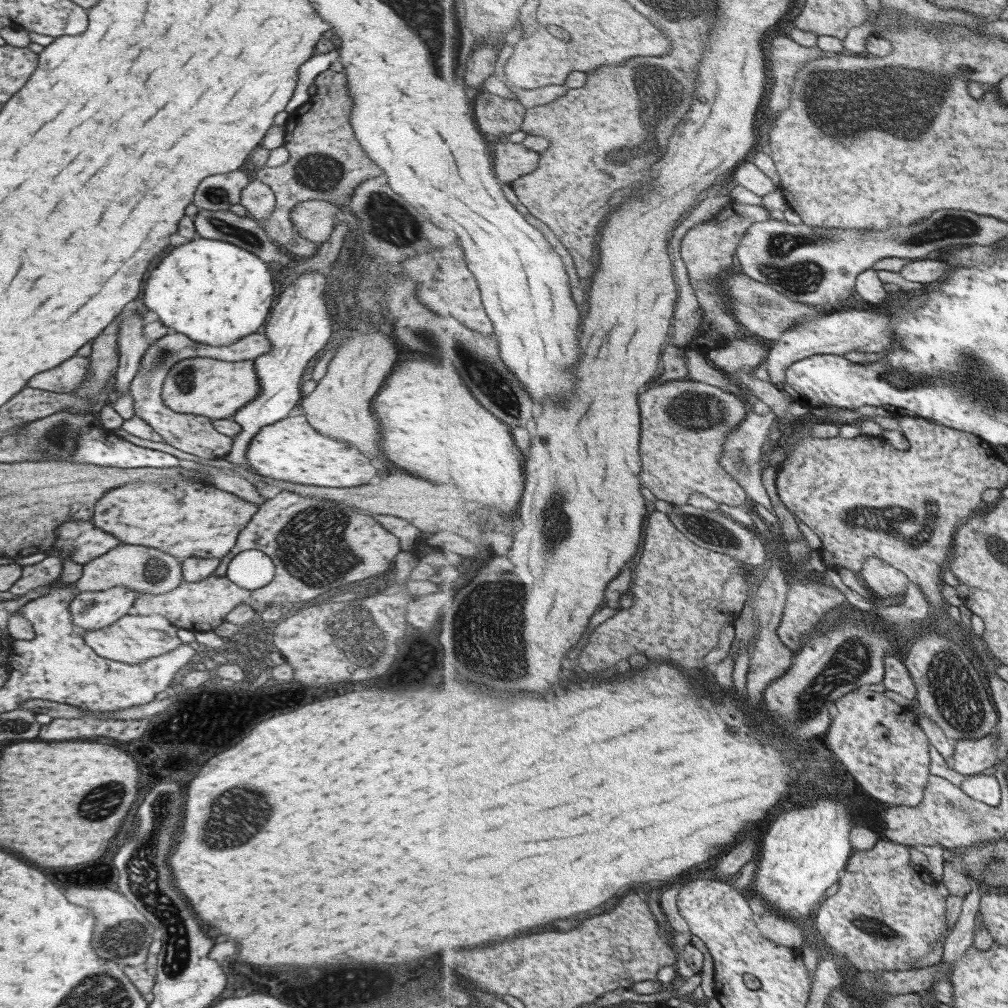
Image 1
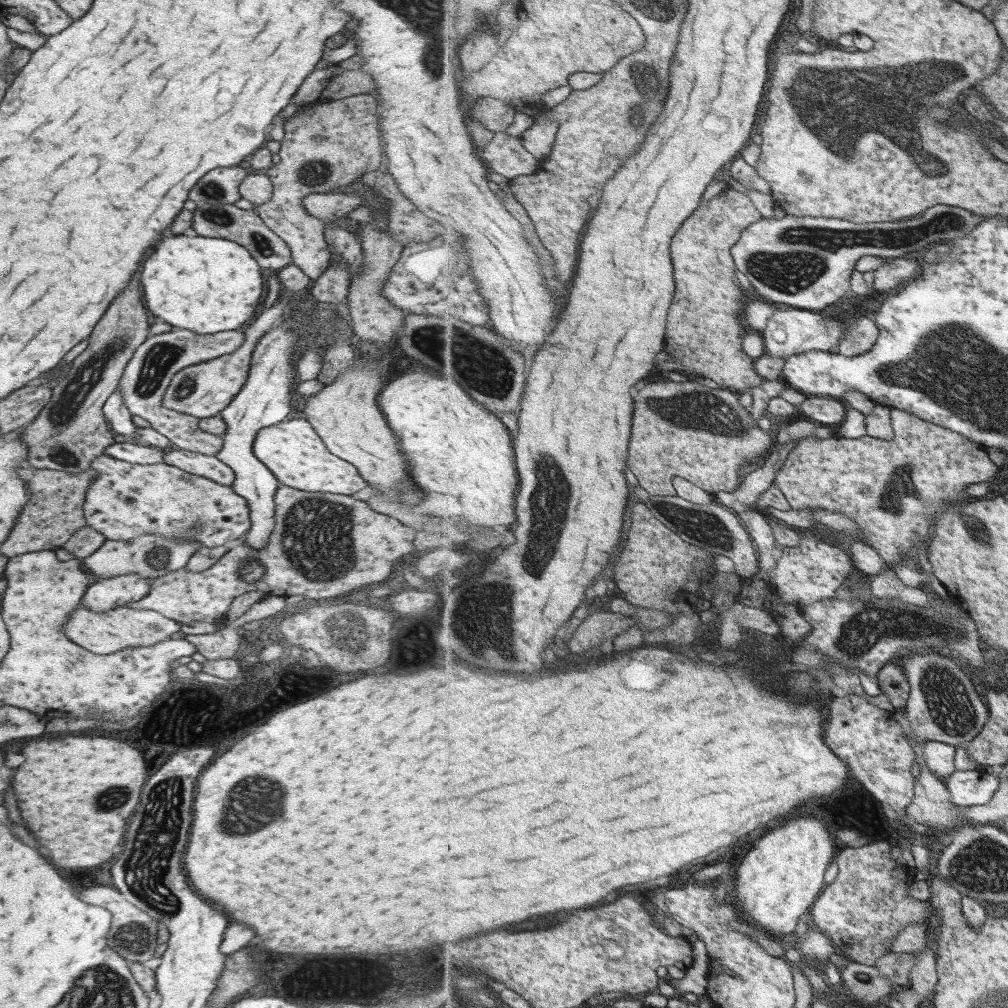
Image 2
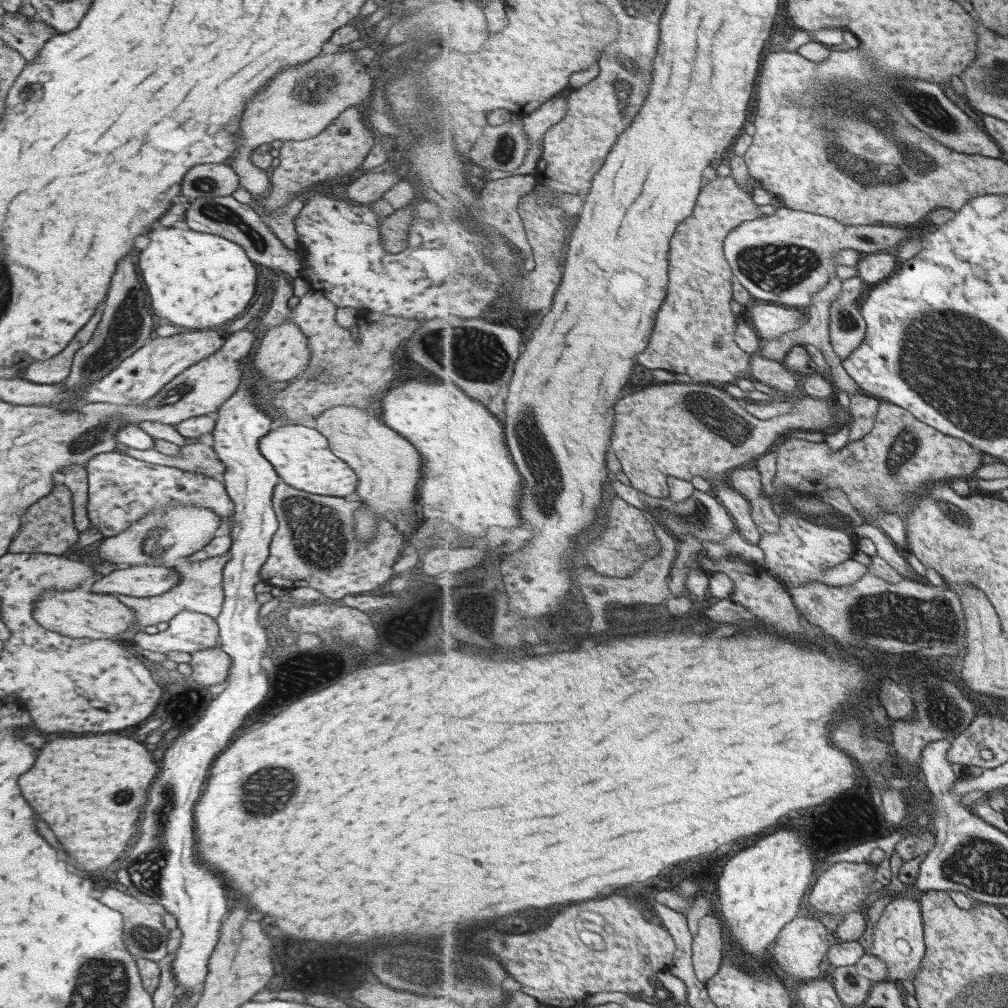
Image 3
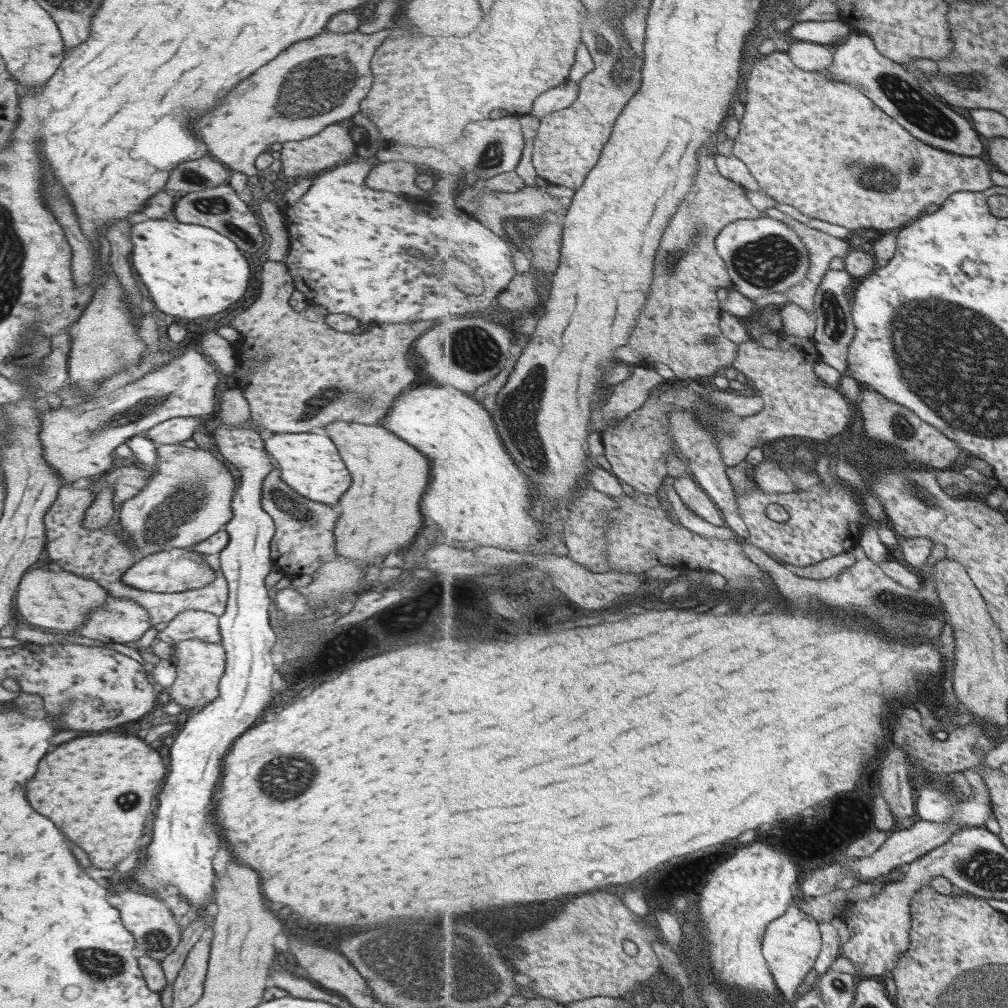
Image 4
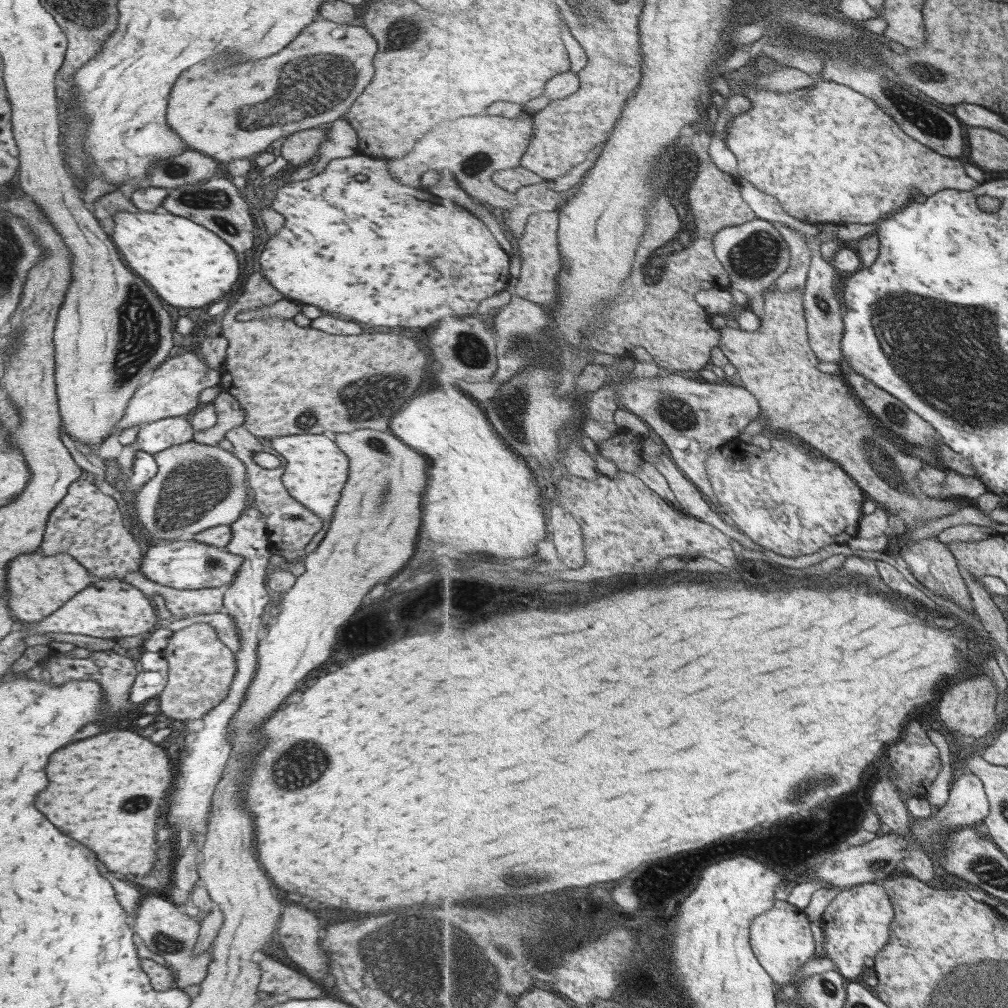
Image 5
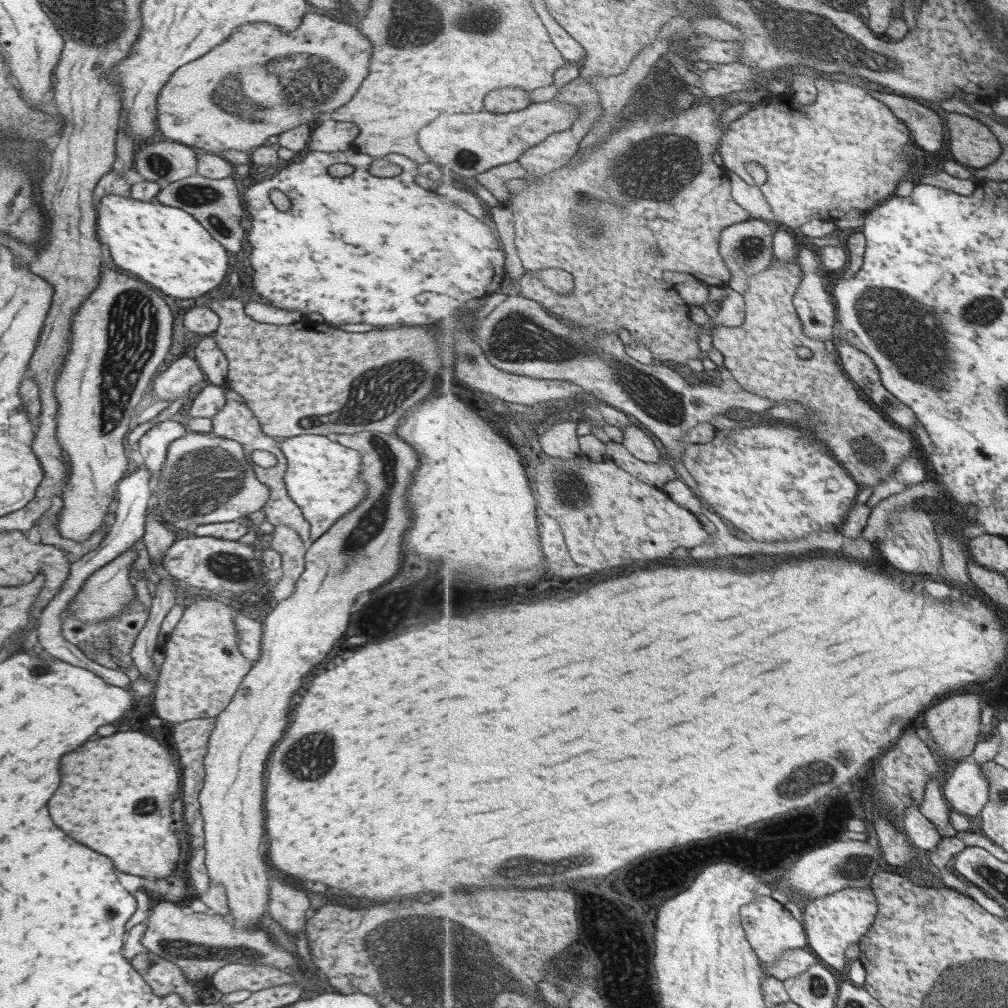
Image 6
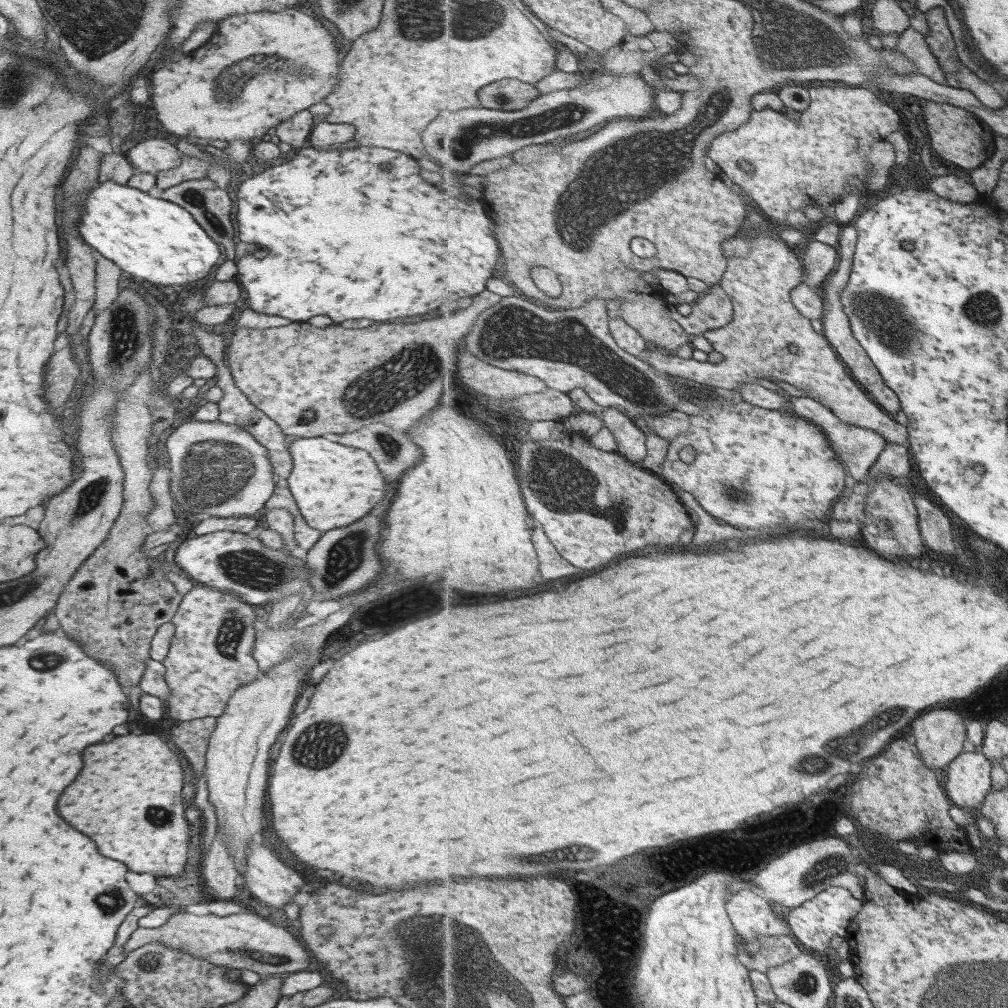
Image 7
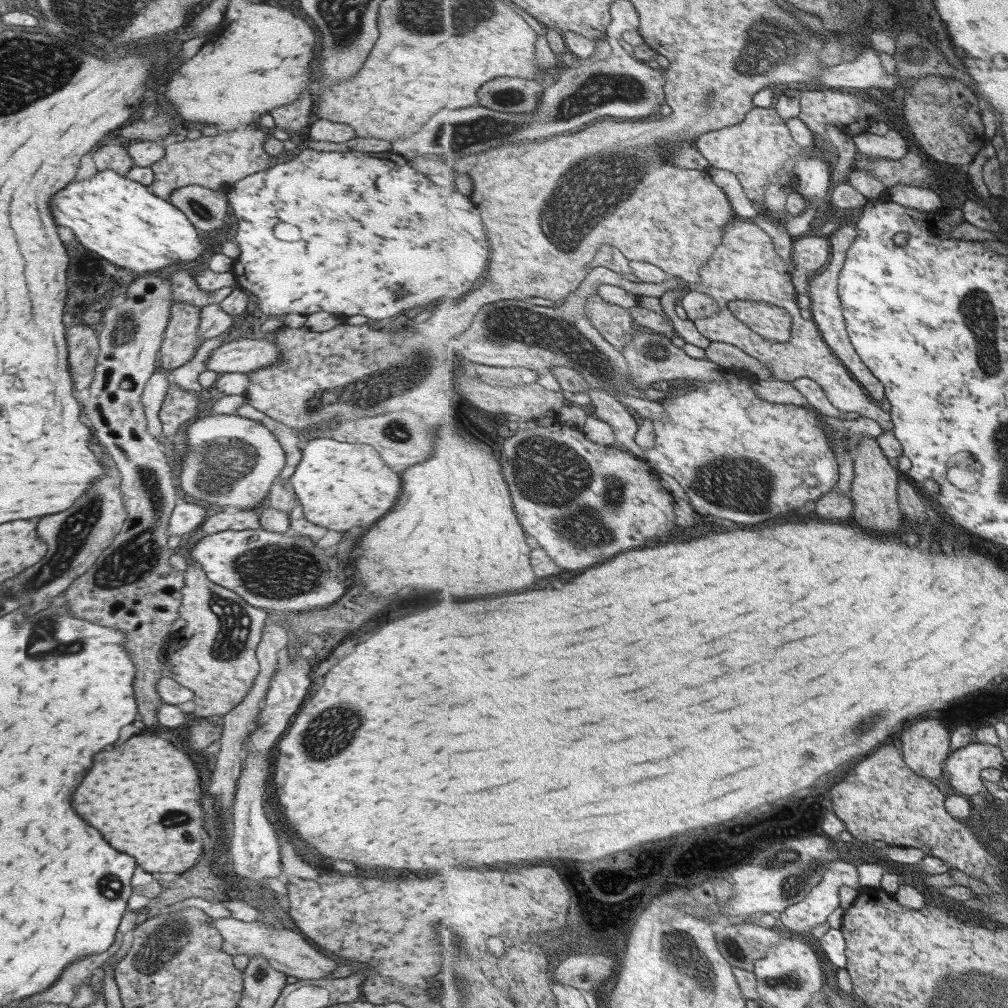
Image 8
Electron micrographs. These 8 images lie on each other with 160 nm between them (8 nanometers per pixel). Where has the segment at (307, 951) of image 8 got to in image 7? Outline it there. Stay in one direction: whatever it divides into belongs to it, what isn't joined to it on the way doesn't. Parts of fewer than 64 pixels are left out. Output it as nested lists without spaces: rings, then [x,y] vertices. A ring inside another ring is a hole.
[[[186,911],[171,914],[167,921],[157,928],[137,927],[127,942],[124,942],[121,953],[127,954],[144,944],[160,942],[166,948],[178,948],[180,952],[190,953],[193,957],[202,957],[211,964],[225,964],[231,968],[252,970],[259,976],[295,973],[309,966],[310,957],[301,939],[295,938],[285,927],[273,925],[266,918],[254,912],[217,916],[211,913],[193,915]]]

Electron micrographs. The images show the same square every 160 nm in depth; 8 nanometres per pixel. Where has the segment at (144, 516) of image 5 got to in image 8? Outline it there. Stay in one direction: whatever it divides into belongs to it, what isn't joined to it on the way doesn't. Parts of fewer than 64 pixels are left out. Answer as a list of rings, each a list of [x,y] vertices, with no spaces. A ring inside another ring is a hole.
[[[213,414],[196,418],[187,425],[184,444],[187,451],[180,457],[181,472],[176,486],[184,499],[191,498],[199,505],[216,504],[226,510],[257,510],[259,500],[268,494],[272,482],[278,478],[284,465],[285,454],[271,432],[260,423],[235,414]]]

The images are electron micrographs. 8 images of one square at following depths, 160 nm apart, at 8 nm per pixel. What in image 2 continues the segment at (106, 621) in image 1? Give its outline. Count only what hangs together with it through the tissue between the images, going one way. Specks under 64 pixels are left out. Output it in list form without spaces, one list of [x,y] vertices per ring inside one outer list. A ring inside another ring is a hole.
[[[135,573],[103,578],[85,589],[79,605],[93,612],[107,612],[117,606],[141,600],[149,589],[150,578]]]

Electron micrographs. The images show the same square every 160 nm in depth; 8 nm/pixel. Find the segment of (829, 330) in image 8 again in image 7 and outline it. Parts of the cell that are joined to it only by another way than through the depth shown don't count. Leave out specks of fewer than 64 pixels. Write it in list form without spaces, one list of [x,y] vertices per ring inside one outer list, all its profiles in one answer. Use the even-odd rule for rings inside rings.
[[[854,225],[843,226],[840,236],[840,246],[838,254],[840,262],[837,266],[835,274],[827,278],[823,285],[823,298],[825,303],[825,315],[823,315],[823,335],[828,338],[835,350],[840,354],[841,359],[846,363],[853,378],[876,399],[883,408],[887,408],[890,414],[895,414],[901,410],[901,400],[899,396],[887,387],[885,380],[882,378],[882,373],[875,366],[874,359],[870,356],[868,350],[863,348],[862,343],[856,338],[852,331],[852,323],[850,317],[846,314],[845,306],[842,303],[842,292],[845,290],[847,283],[850,283],[851,273],[853,273],[855,250],[857,250],[858,230]]]

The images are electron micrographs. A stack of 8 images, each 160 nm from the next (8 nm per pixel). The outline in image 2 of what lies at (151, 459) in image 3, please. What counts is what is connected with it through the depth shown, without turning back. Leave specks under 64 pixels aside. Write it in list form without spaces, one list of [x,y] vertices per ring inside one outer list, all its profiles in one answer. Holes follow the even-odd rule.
[[[170,448],[163,454],[163,463],[230,488],[234,479],[233,471],[215,455]]]

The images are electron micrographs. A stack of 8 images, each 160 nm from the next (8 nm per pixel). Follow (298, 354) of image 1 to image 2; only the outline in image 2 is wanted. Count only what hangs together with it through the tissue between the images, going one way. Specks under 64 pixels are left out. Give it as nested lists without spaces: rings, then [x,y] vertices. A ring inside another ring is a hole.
[[[295,308],[293,312],[289,312],[285,318],[273,325],[259,340],[257,340],[253,347],[247,379],[245,379],[241,391],[239,391],[233,397],[233,400],[231,400],[231,402],[218,414],[226,424],[226,429],[222,435],[222,447],[216,452],[215,456],[233,471],[234,479],[231,490],[247,501],[250,526],[243,544],[247,546],[248,553],[258,551],[261,547],[264,547],[271,529],[275,526],[273,525],[274,502],[272,500],[276,488],[278,487],[276,485],[278,480],[271,474],[271,471],[267,470],[265,465],[261,464],[261,462],[253,456],[252,442],[260,428],[281,422],[281,420],[288,415],[290,408],[289,400],[296,397],[291,395],[291,391],[295,388],[295,386],[293,386],[293,376],[295,374],[293,371],[293,354],[297,352],[297,350],[295,350],[295,342],[299,342],[299,338],[303,336],[303,334],[301,334],[301,328],[303,328],[301,322],[303,322],[303,318],[301,318],[299,310]]]

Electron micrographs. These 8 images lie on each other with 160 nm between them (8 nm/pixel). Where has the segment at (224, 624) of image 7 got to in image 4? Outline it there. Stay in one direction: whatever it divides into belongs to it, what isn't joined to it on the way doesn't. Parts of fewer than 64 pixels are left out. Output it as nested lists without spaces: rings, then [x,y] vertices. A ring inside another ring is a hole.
[[[198,638],[182,640],[173,644],[173,654],[169,660],[175,665],[176,675],[170,684],[170,701],[179,704],[183,710],[201,708],[218,695],[218,680],[224,671],[225,653],[220,643],[203,642]]]

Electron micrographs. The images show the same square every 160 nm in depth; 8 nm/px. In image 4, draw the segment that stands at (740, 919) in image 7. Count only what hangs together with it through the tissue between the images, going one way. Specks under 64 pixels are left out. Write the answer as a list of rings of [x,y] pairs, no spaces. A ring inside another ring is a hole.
[[[798,907],[791,908],[769,924],[762,944],[762,951],[770,966],[773,978],[789,1002],[799,999],[798,988],[813,970],[822,949],[820,922]]]

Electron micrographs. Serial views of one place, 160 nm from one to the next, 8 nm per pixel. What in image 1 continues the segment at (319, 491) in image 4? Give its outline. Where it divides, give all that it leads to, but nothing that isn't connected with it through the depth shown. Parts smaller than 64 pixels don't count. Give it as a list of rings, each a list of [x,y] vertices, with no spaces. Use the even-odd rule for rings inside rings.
[[[303,413],[261,427],[247,445],[244,457],[246,466],[261,477],[313,487],[358,487],[359,484],[367,484],[375,476],[371,460],[355,452],[355,448],[342,440],[331,440],[311,428]]]

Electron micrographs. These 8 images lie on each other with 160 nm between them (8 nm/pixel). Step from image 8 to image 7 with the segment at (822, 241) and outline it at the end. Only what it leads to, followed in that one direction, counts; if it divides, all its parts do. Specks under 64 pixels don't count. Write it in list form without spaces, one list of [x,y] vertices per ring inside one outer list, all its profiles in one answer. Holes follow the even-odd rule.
[[[818,240],[808,244],[807,250],[801,256],[803,264],[807,264],[807,270],[813,272],[813,278],[807,278],[807,282],[815,288],[817,284],[824,283],[828,274],[836,271],[838,248],[824,244]]]

